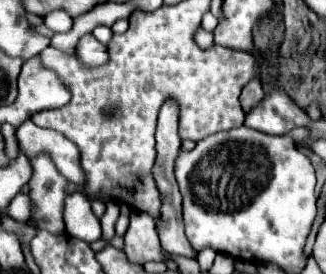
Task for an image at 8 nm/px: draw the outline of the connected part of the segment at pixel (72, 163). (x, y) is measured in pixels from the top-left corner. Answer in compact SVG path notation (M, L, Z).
M25 121L17 127L17 141L19 149L27 159L37 157L39 153L47 153L55 163L57 171L75 185L85 185L85 173L81 169L81 155L79 149L65 139L57 131L41 129L33 121Z

